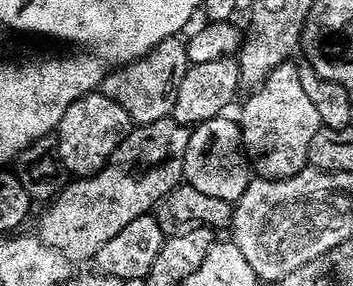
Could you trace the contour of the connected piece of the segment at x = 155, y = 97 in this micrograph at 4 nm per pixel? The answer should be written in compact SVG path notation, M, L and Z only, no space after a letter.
M173 37L166 41L158 41L150 53L146 53L125 67L114 67L108 76L100 82L99 94L110 97L126 109L129 120L133 124L153 123L171 116L174 101L178 93L178 85L182 85L182 77L186 77L189 69L188 44L183 38Z

